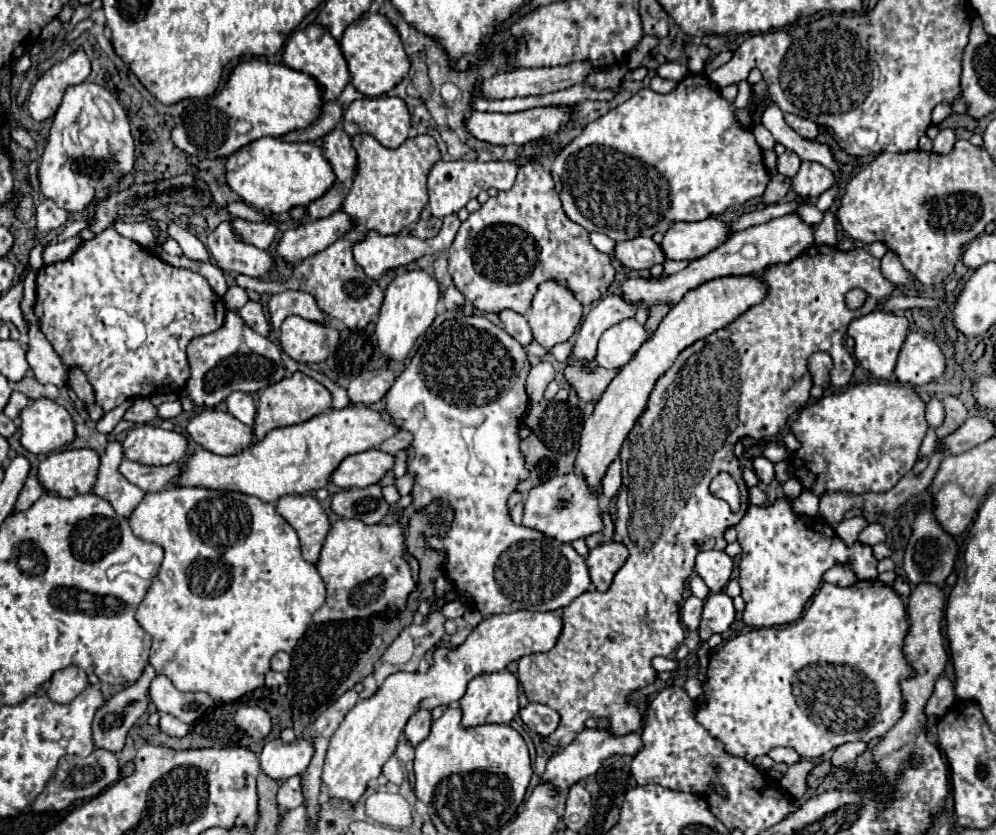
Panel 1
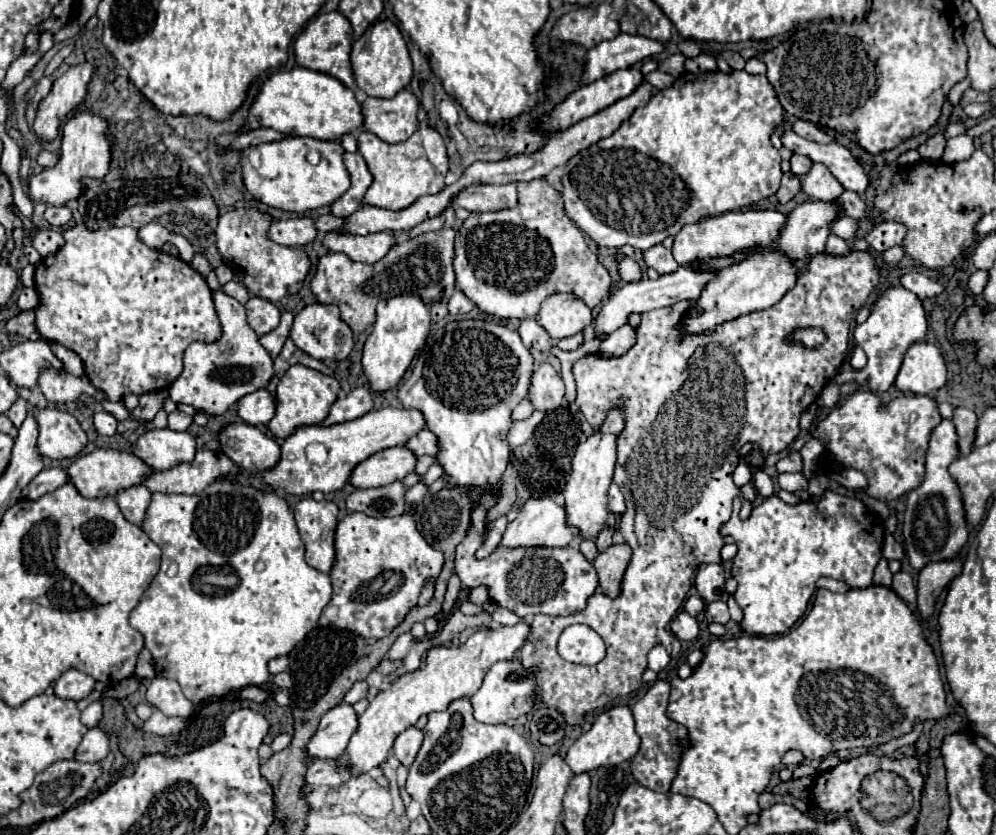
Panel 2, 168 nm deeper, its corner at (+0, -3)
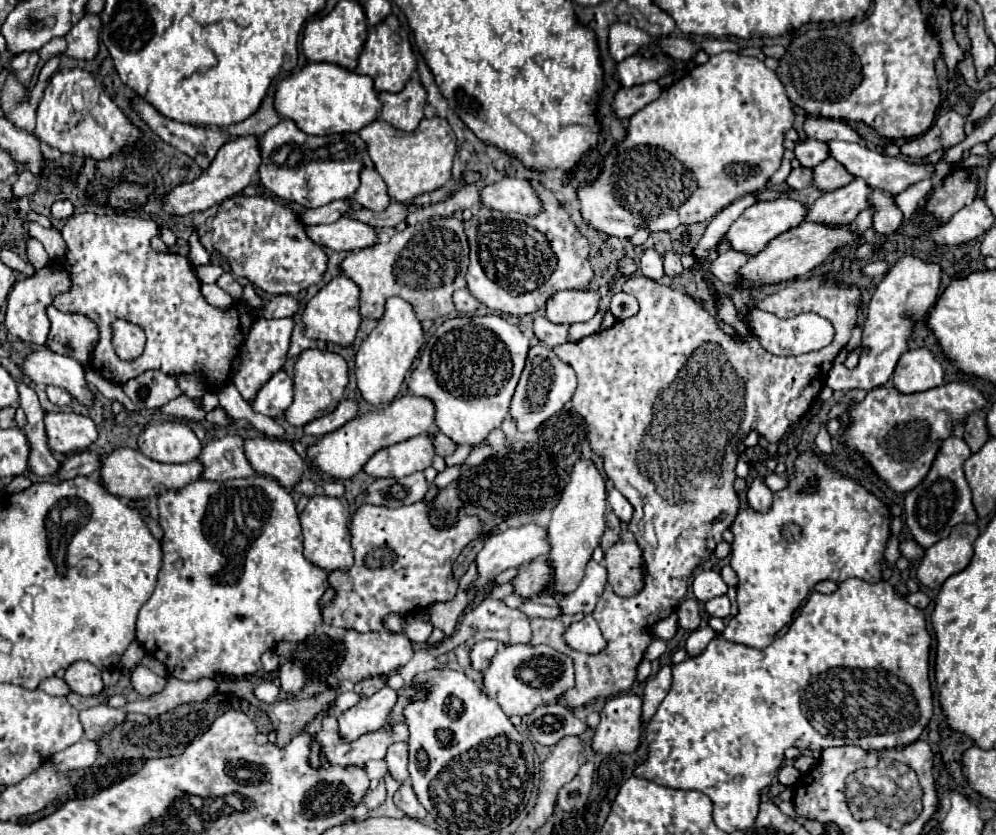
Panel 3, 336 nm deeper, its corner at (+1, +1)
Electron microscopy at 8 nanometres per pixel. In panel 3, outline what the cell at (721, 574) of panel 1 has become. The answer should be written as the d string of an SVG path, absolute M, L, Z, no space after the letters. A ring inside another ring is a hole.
M713 570L701 572L693 580L693 594L695 594L697 600L707 602L711 598L717 598L717 596L727 594L727 584L719 576L719 572L713 572Z

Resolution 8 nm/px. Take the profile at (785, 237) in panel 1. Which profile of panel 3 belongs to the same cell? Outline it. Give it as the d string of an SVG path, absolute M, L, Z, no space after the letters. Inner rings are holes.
M855 178L851 184L843 186L843 188L837 188L833 192L825 192L821 198L817 198L817 202L809 208L809 214L807 214L807 220L809 222L823 222L823 224L849 224L857 218L859 212L867 210L871 206L871 196L873 188L867 186L867 182L863 182L863 178Z

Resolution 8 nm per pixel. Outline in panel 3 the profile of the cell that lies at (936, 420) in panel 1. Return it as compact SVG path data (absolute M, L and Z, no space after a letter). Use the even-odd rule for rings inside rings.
M947 438L929 470L925 480L905 496L905 524L909 526L913 538L929 548L935 542L949 536L949 530L959 522L975 522L977 512L971 502L971 490L963 474L963 462L971 456L969 446L961 438Z

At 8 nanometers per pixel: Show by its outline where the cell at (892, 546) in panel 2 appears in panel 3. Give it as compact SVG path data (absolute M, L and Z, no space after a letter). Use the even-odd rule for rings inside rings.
M915 540L901 542L899 550L901 550L901 554L903 554L907 560L921 560L921 558L923 558L923 554L925 554L925 548L921 548Z

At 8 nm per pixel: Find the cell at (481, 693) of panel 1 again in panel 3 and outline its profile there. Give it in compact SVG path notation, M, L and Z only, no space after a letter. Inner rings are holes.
M511 644L501 648L485 672L483 690L495 698L507 716L527 716L537 706L545 706L561 698L575 686L573 662L567 654L553 650L547 644Z

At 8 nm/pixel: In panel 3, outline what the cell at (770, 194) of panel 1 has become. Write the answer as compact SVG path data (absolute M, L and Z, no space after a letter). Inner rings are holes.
M803 166L801 168L793 168L789 178L787 178L787 184L793 190L803 190L811 182L813 182L813 170L811 168L803 168Z

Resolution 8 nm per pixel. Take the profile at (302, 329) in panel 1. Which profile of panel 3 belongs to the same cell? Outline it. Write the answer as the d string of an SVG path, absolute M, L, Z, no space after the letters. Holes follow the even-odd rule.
M335 276L325 288L321 288L305 306L303 312L305 336L313 340L333 342L339 346L349 346L355 340L355 334L361 324L359 314L359 286L351 282L347 276Z

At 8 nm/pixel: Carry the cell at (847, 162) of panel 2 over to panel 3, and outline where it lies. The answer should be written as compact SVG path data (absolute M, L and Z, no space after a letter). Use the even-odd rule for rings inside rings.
M833 140L829 142L829 148L831 148L831 156L835 160L839 160L853 176L859 176L863 178L869 186L875 186L875 188L881 188L881 190L889 190L893 196L901 194L903 190L907 190L911 184L915 182L921 182L925 178L933 178L935 176L935 166L931 162L911 162L903 156L885 156L885 154L879 154L875 150L869 150L861 144L853 144L853 142L839 142L839 140Z

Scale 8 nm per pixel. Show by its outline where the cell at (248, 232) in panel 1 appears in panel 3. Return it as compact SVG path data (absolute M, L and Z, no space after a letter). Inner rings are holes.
M335 200L331 204L321 206L321 208L313 208L313 210L307 210L303 214L299 214L299 220L305 226L331 224L331 222L339 220L343 214L349 214L349 210L351 210L351 202L349 200Z

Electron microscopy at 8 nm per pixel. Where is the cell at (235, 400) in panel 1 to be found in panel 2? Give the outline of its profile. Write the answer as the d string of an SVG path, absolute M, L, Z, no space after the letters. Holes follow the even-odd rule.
M268 390L246 394L236 404L238 404L238 416L252 426L268 424L274 416L274 394L270 394Z

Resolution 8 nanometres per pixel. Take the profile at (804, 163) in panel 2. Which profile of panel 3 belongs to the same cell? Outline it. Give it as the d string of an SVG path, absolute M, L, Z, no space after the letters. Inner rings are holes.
M805 138L803 142L799 142L795 146L795 156L797 156L797 160L803 166L815 168L817 164L821 164L823 160L829 158L827 142L819 142L819 140L813 140L813 138Z

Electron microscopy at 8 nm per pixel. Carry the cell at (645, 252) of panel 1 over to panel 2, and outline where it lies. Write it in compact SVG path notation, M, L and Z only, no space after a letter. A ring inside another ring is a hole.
M656 244L644 252L644 262L648 268L654 268L658 274L670 274L678 268L676 260L672 258L672 252L664 248L662 244Z

